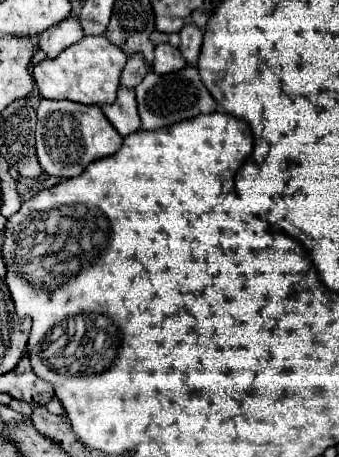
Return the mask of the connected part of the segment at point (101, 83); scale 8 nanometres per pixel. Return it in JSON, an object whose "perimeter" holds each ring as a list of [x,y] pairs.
{"perimeter":[[[83,36],[77,44],[65,48],[57,58],[47,58],[33,68],[33,80],[43,98],[73,100],[79,104],[111,104],[117,100],[117,88],[127,54],[115,48],[105,36]]]}

